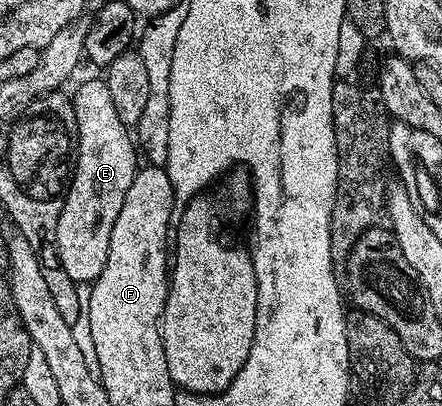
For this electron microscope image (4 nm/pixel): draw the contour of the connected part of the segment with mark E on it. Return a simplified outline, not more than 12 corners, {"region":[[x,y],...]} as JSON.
{"region":[[107,80],[82,82],[74,168],[54,244],[91,283],[138,149]]}

